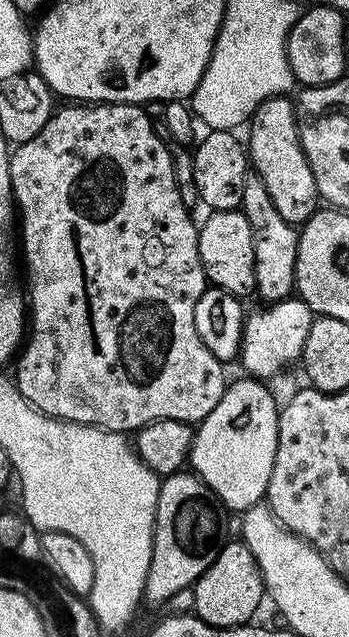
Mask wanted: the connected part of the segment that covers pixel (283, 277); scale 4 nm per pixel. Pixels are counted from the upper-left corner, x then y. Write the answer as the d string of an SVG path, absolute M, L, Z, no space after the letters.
M250 169L245 177L240 210L244 213L242 215L244 222L250 225L252 231L257 296L260 295L266 303L289 298L295 290L299 230L278 213L265 183L255 170Z

